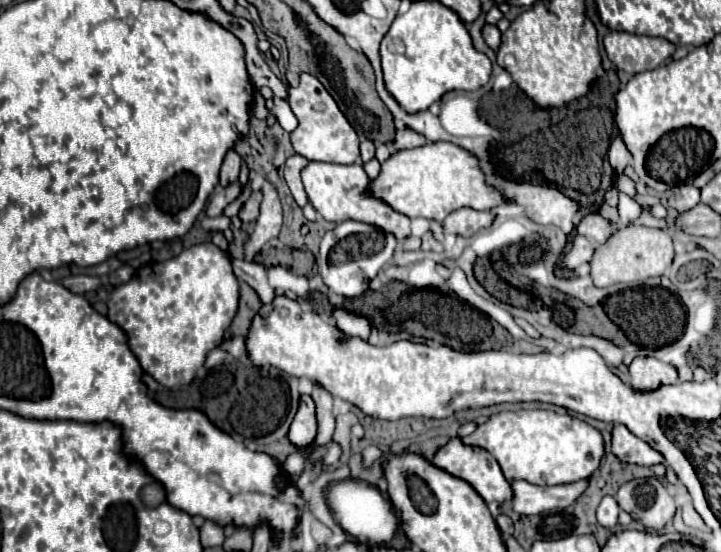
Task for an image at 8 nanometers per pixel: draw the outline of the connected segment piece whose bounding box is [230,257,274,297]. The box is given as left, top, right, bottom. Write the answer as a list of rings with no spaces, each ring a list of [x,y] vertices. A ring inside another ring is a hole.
[[[230,257],[230,261],[232,261],[234,275],[236,275],[238,279],[246,281],[258,295],[262,293],[262,295],[272,297],[274,289],[270,287],[266,269],[264,269],[262,265],[258,265],[258,263],[248,263],[248,261],[244,261],[244,259],[234,259],[234,257]]]

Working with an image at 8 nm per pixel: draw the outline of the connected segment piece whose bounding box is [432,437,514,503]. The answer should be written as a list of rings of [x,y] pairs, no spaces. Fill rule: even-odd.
[[[458,437],[450,439],[450,441],[446,443],[446,447],[440,449],[440,451],[436,453],[436,457],[434,457],[432,463],[434,463],[436,467],[452,473],[454,477],[460,477],[460,479],[468,481],[468,483],[478,491],[478,495],[480,495],[486,503],[492,503],[492,501],[496,501],[496,503],[506,503],[506,501],[512,501],[512,497],[514,497],[514,493],[512,493],[512,489],[510,489],[510,483],[508,483],[506,477],[502,475],[502,469],[500,469],[500,465],[498,465],[498,461],[496,461],[486,449],[468,447],[468,445],[464,445]]]

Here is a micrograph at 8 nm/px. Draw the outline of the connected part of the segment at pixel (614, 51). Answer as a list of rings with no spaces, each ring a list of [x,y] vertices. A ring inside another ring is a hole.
[[[610,31],[602,43],[608,59],[630,75],[656,69],[674,53],[674,45],[666,39],[618,31]]]

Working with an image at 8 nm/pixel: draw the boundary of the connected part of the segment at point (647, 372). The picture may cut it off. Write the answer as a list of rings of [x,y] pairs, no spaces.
[[[636,357],[630,363],[630,385],[642,393],[658,389],[658,385],[678,383],[678,373],[672,365],[654,357]]]

